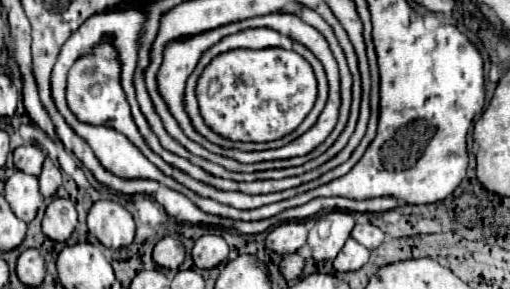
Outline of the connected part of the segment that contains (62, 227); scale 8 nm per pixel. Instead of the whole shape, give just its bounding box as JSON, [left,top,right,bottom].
[43,198,77,242]

